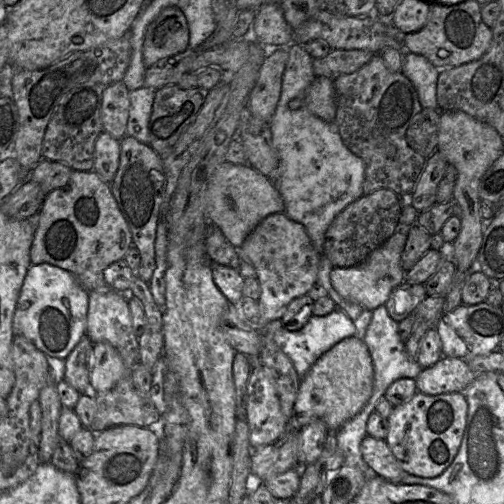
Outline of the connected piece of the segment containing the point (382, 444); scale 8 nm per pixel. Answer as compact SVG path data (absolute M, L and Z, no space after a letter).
M370 436L363 438L360 444L363 461L376 475L392 483L400 483L405 475L385 440Z

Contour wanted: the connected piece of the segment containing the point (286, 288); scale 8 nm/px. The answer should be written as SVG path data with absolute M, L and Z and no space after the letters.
M284 212L274 213L264 218L248 235L241 248L242 254L248 258L256 272L256 279L261 288L259 308L261 313L260 326L256 327L262 332L263 328L273 320L281 319L289 303L303 295L317 283L319 263L321 256L314 248L306 228L299 222L289 218Z

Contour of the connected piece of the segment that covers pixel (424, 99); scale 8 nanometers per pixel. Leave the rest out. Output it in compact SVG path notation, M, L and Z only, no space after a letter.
M409 52L403 56L401 72L412 82L421 107L438 109L436 91L441 71L425 57Z

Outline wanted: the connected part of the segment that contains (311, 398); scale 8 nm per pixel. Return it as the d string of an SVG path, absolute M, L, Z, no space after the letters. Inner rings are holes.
M348 337L325 352L300 380L288 431L299 431L313 420L322 420L328 431L338 431L366 405L374 382L373 363L363 340Z

